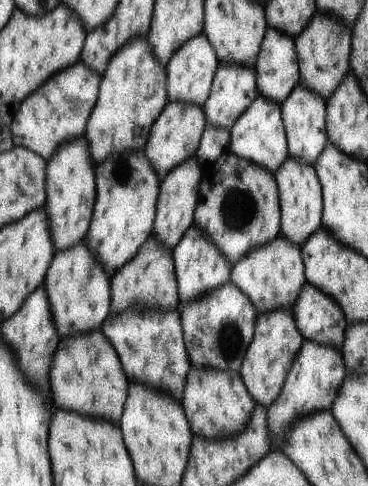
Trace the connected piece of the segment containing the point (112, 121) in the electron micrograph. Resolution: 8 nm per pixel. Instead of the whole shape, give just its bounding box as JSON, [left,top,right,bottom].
[85,36,167,166]

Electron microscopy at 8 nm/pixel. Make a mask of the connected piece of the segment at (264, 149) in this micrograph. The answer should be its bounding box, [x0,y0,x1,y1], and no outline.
[227,95,289,174]

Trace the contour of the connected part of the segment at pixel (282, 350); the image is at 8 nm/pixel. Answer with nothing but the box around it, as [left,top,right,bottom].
[240,309,304,408]

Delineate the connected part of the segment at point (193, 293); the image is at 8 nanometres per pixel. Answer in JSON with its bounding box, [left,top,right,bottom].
[173,224,232,312]

